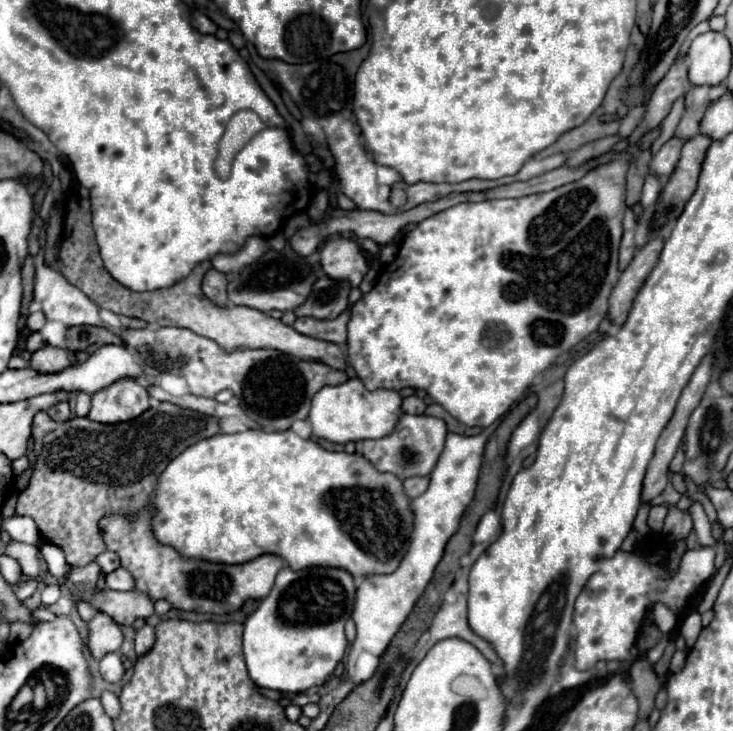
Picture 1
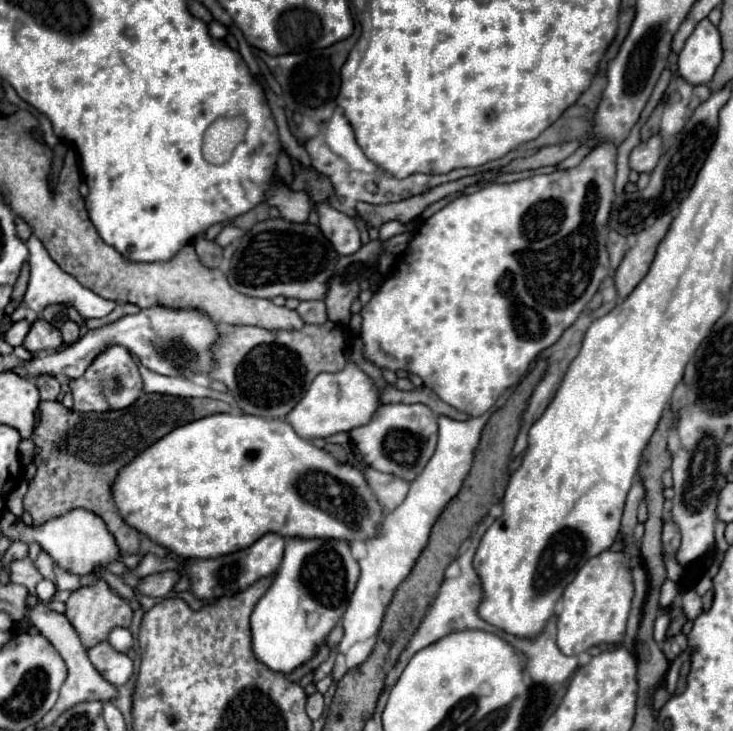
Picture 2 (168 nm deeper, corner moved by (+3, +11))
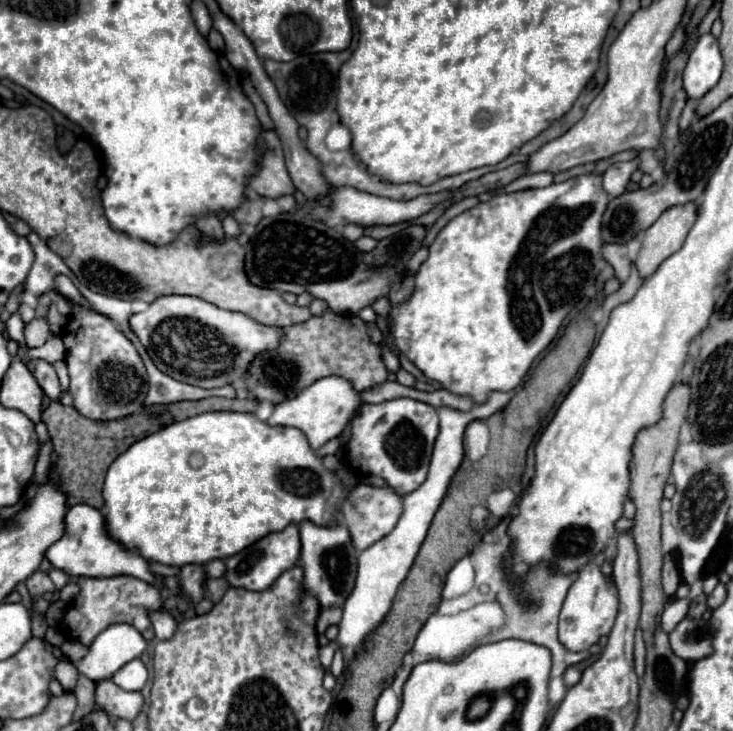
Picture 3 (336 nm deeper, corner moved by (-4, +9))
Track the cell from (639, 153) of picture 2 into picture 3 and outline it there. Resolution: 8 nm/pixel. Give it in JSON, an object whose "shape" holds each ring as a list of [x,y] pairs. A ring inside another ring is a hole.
{"shape":[[[635,157],[633,161],[627,161],[627,163],[615,163],[611,165],[605,173],[603,173],[603,189],[615,197],[615,195],[621,195],[631,179],[631,173],[637,171],[639,167],[639,157]]]}

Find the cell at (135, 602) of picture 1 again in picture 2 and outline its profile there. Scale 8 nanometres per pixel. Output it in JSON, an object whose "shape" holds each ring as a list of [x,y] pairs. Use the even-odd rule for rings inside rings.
{"shape":[[[162,571],[142,579],[142,583],[136,589],[150,597],[166,597],[172,593],[172,587],[176,585],[178,579],[180,579],[178,571]]]}

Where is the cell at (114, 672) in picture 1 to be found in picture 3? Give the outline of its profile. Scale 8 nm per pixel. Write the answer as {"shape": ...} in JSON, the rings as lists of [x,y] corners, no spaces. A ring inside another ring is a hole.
{"shape":[[[133,659],[131,663],[125,663],[111,679],[125,691],[141,691],[147,683],[147,669],[141,659]]]}

